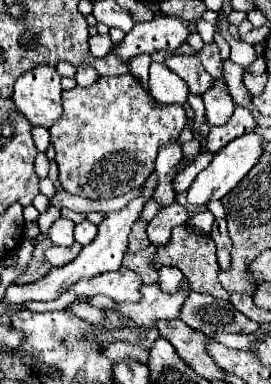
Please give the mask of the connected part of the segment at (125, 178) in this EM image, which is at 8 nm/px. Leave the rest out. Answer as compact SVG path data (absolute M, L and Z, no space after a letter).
M132 74L104 76L90 88L76 86L62 92L62 102L64 112L50 130L60 184L66 192L90 200L112 198L138 188L152 174L160 146L176 142L186 126L182 106L156 102Z

